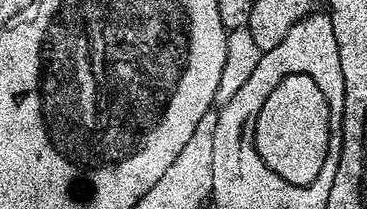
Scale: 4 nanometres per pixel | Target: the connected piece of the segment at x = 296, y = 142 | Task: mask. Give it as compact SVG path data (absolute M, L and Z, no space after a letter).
M310 71L301 73L288 73L272 93L264 101L264 109L256 117L256 129L250 135L252 145L254 145L254 155L258 155L258 163L270 171L270 175L275 175L286 183L286 187L298 187L298 191L307 191L309 187L314 187L322 175L322 171L328 164L326 159L330 155L330 123L335 119L332 113L332 104L328 101L326 91L318 84L318 79L310 75Z

